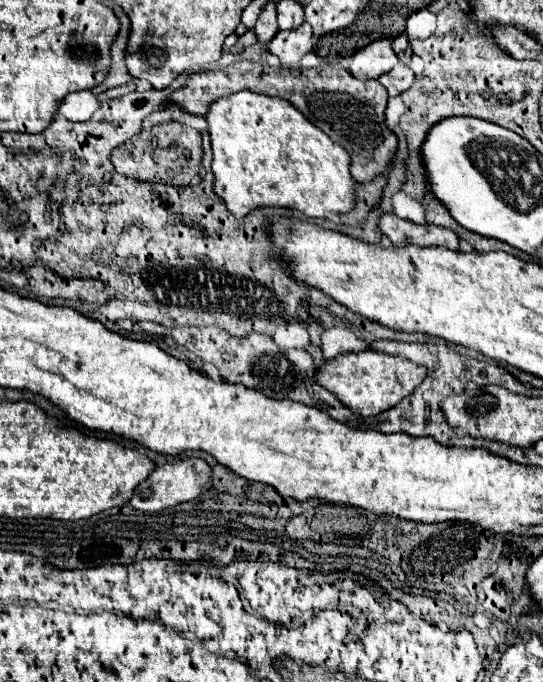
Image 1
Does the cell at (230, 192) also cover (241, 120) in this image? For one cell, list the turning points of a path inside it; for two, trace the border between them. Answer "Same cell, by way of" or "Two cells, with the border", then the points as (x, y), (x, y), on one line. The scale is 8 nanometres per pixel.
Same cell, by way of (236, 155)

